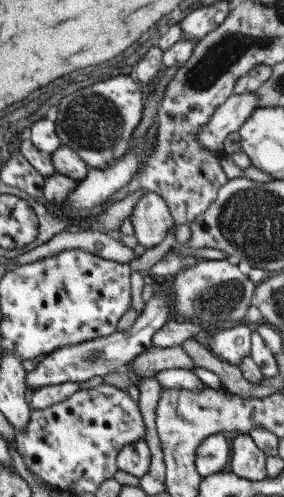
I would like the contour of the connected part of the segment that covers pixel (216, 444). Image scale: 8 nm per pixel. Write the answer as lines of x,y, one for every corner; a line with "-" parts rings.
222,433
204,438
195,451
194,467
202,477
219,473
229,460
229,446

